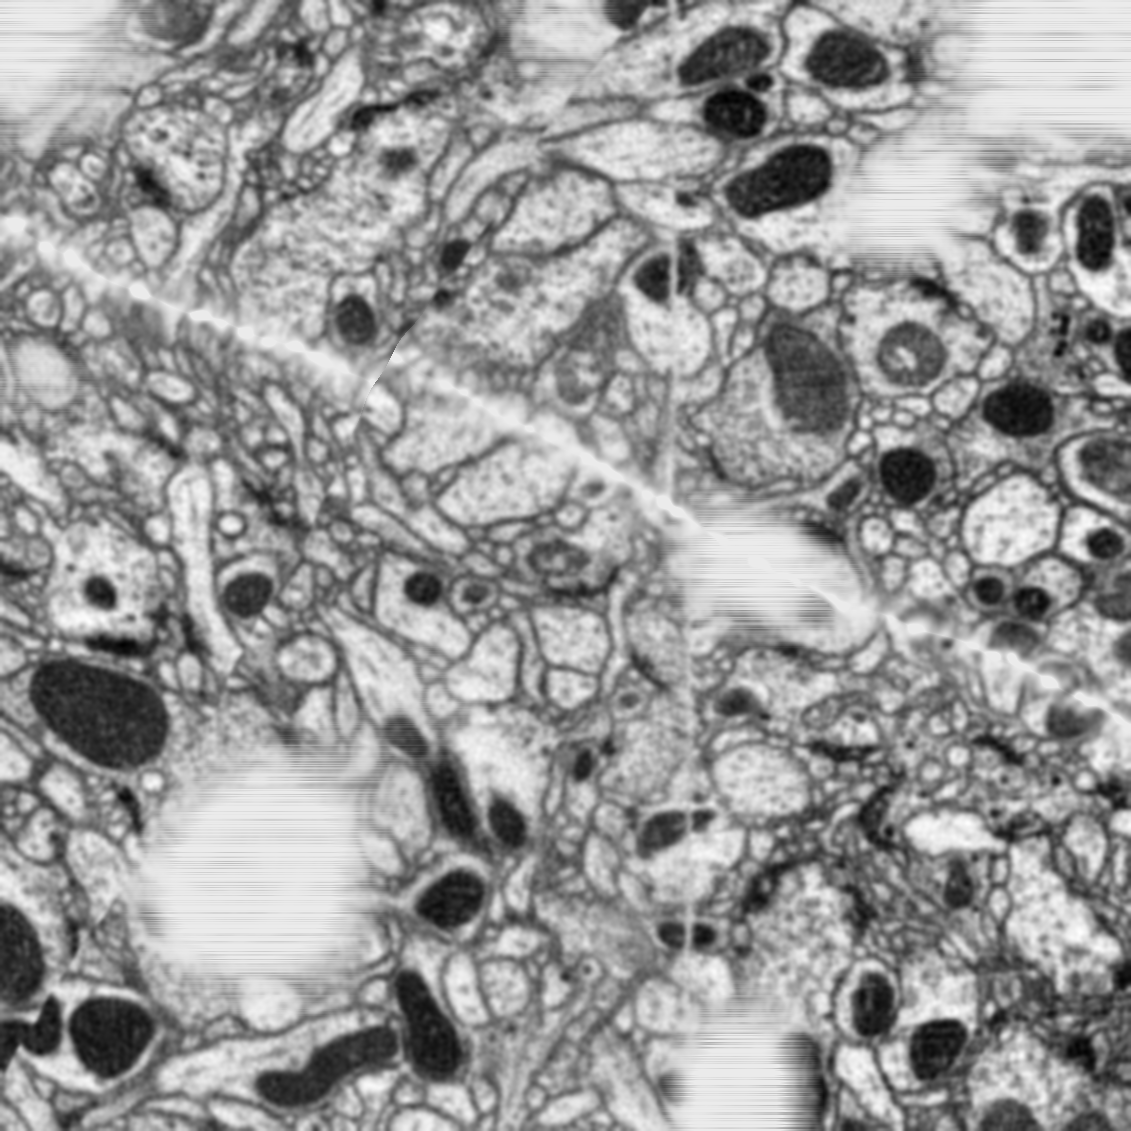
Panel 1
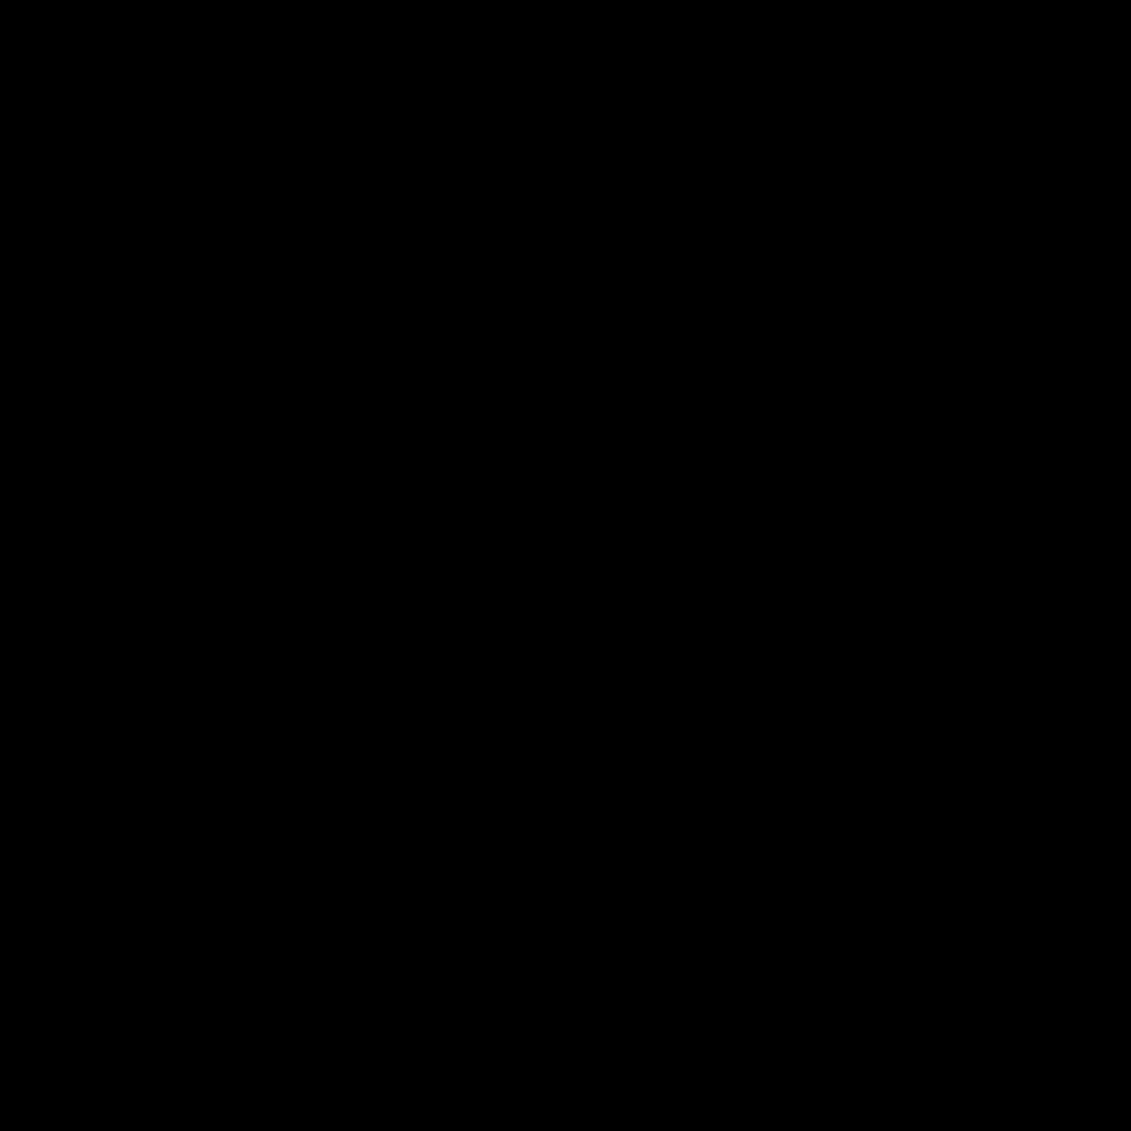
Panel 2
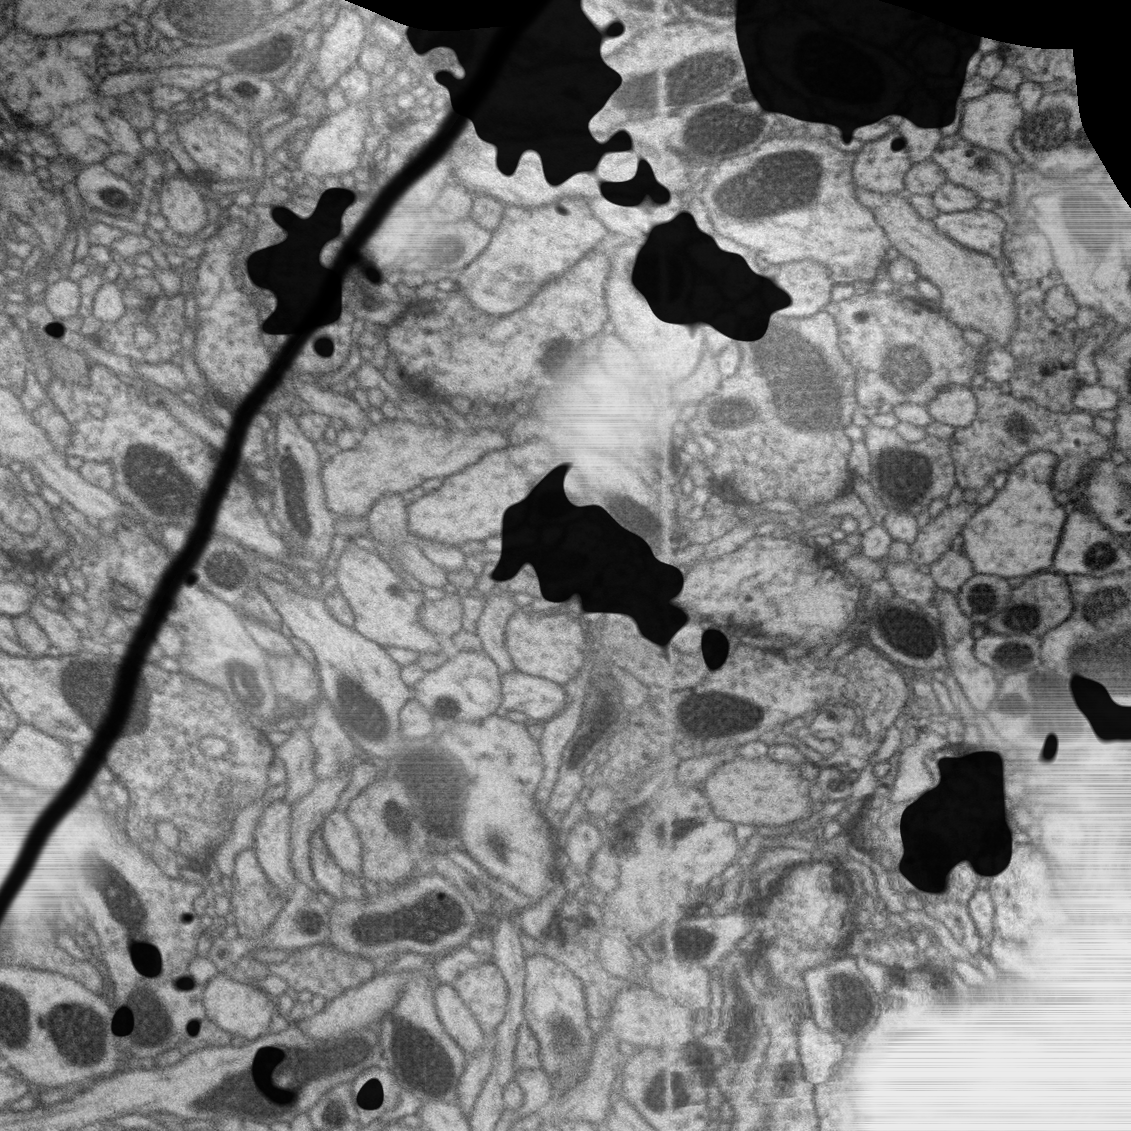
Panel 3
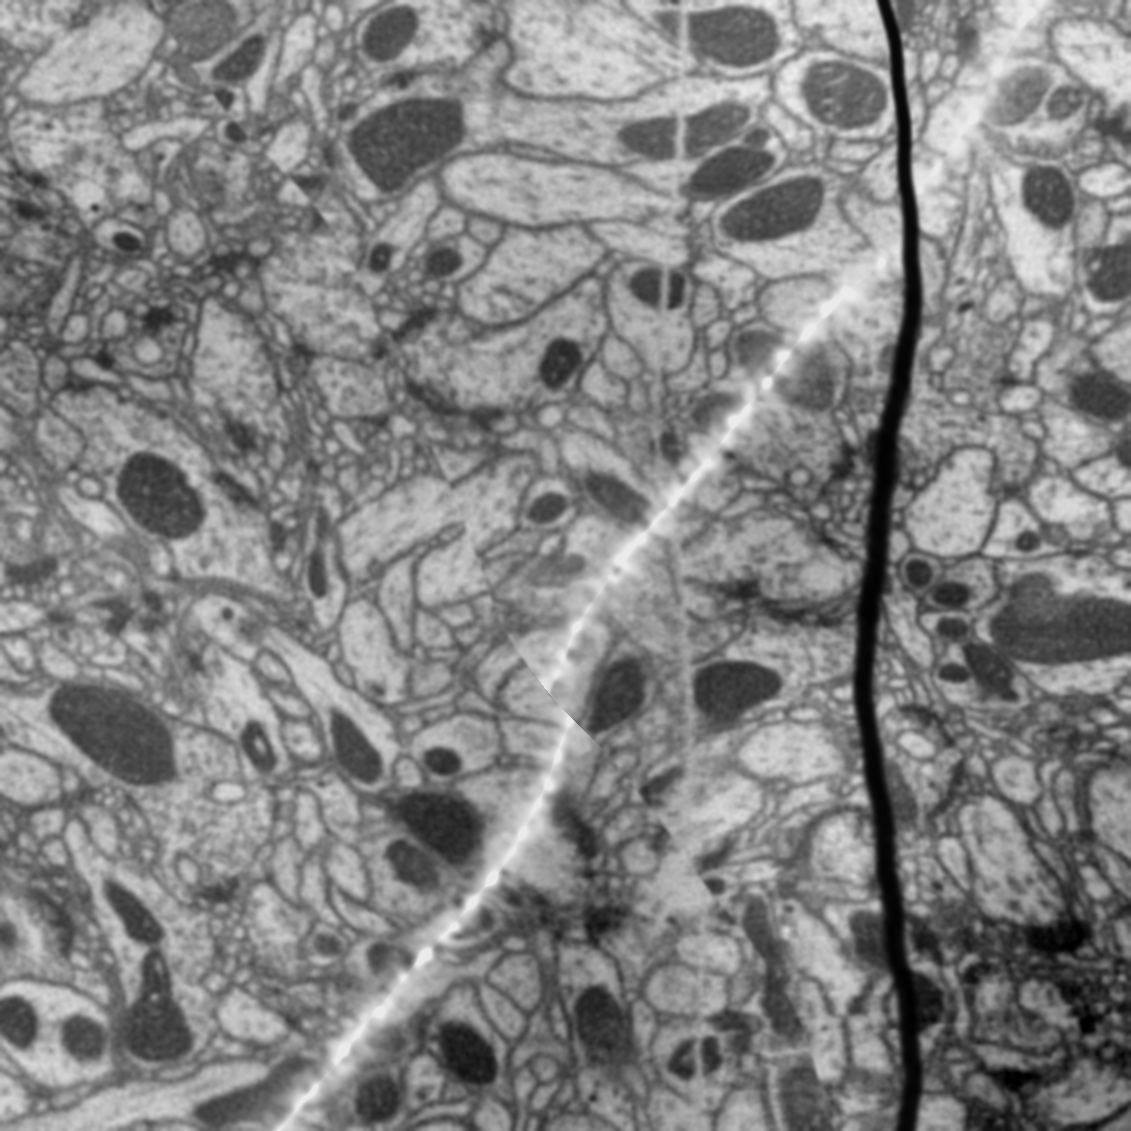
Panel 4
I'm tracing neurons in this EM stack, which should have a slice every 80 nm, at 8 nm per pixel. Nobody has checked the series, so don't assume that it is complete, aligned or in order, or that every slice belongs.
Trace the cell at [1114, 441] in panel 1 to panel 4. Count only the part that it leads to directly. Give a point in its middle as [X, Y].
[1085, 518]

